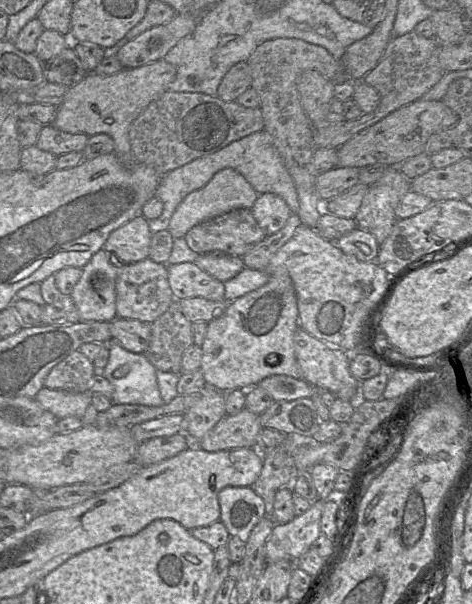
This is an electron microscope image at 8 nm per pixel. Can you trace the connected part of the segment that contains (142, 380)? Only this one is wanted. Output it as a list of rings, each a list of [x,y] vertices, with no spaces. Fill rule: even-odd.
[[[109,340],[105,344],[109,350],[109,358],[104,369],[102,371],[95,370],[95,374],[103,375],[113,386],[112,403],[116,405],[135,404],[151,407],[164,404],[157,385],[157,369],[144,354],[130,352],[115,340]]]

